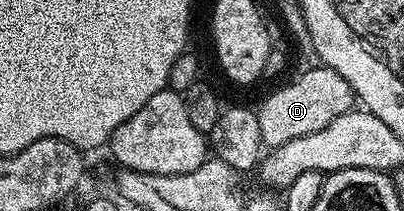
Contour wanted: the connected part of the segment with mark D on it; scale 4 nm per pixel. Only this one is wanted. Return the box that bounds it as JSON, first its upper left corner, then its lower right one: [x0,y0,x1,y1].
[258,66,357,149]

